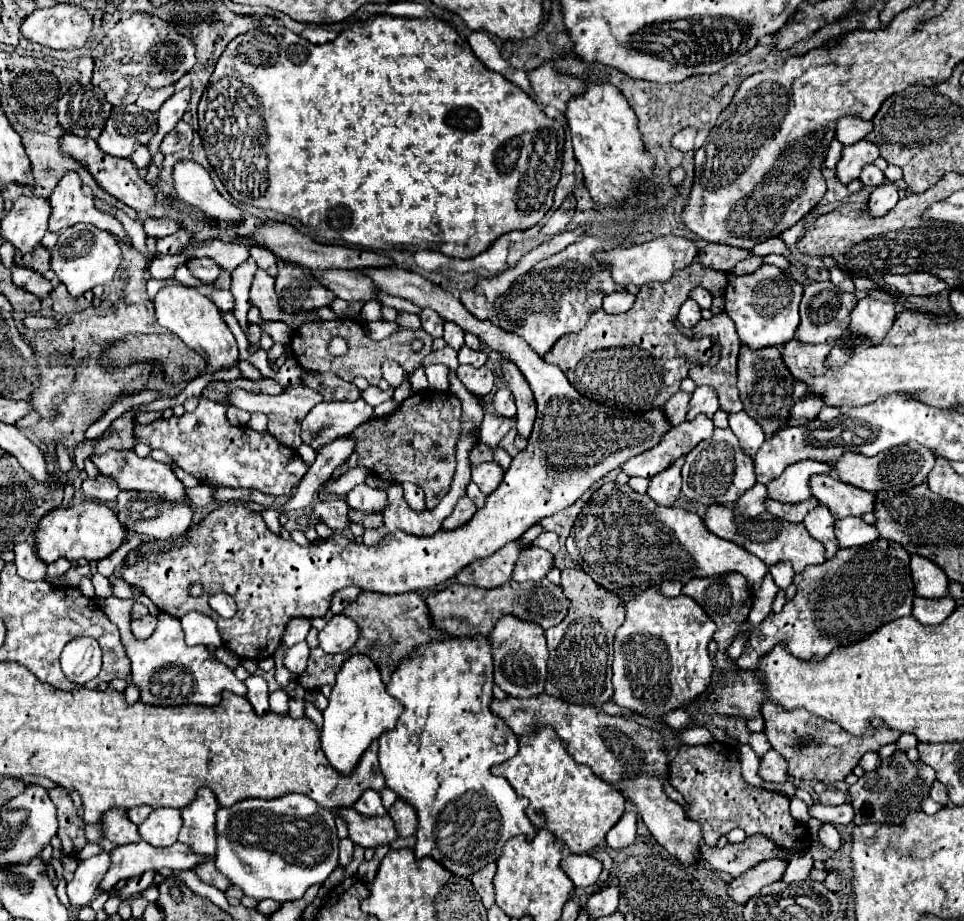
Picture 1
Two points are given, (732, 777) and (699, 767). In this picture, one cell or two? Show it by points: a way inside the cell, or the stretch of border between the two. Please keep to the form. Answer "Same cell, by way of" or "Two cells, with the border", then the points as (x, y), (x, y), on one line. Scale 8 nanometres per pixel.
Same cell, by way of (732, 768)

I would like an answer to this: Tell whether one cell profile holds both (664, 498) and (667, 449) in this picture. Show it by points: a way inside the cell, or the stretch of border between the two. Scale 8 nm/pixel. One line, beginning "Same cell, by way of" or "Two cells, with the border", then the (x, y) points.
Two cells, with the border (650, 479), (668, 468), (680, 456), (685, 456)

